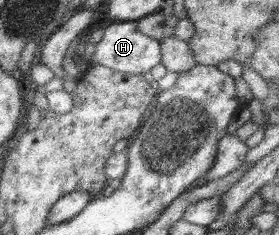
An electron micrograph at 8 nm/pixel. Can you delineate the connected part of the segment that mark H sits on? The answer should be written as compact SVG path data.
M116 21L106 26L101 39L96 42L95 49L90 55L90 64L98 64L110 70L126 74L143 75L145 72L161 63L159 40L154 40L138 31L136 21Z

